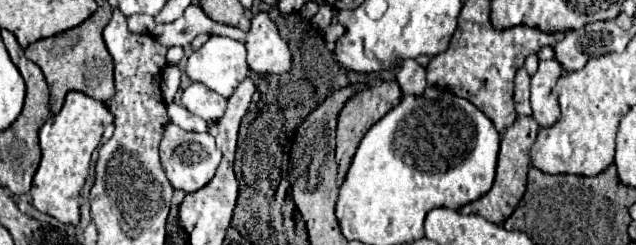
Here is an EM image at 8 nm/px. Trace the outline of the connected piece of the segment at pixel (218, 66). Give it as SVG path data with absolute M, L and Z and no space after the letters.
M210 36L210 40L190 54L186 62L186 74L192 82L202 82L210 90L218 92L224 98L230 98L230 94L236 90L236 86L250 74L250 68L246 64L246 48L242 42L236 42L232 38L224 36Z

